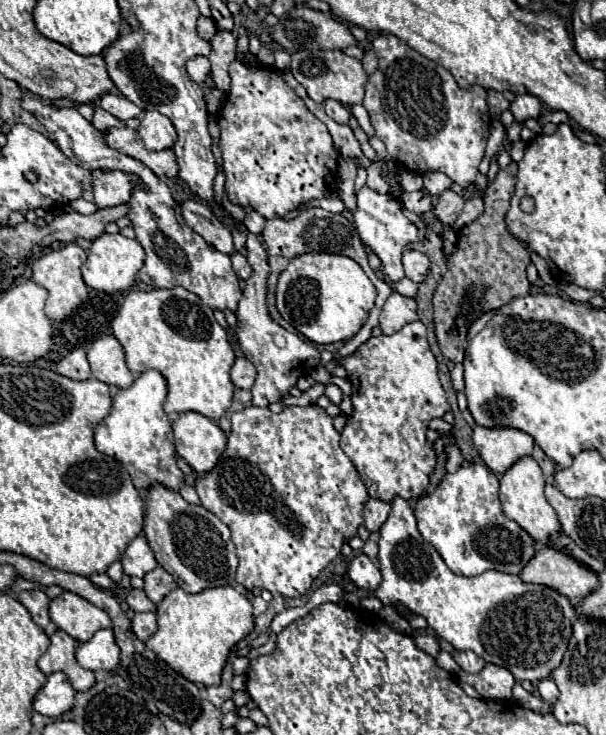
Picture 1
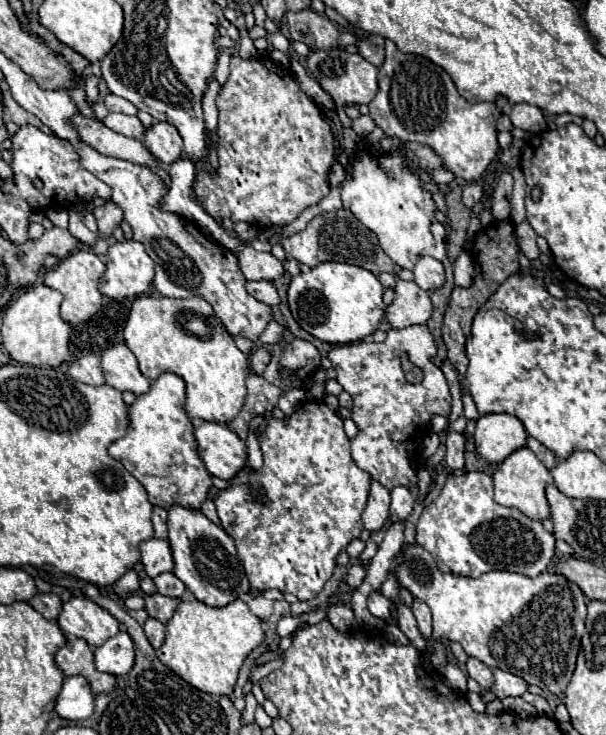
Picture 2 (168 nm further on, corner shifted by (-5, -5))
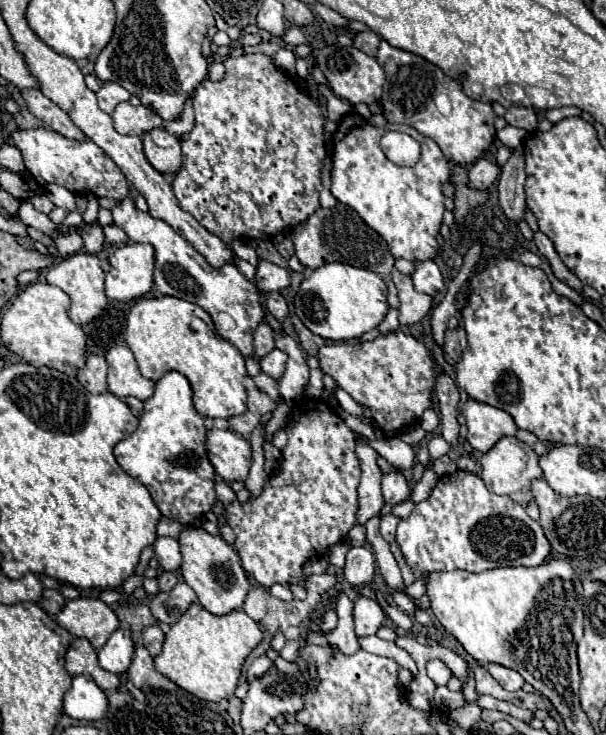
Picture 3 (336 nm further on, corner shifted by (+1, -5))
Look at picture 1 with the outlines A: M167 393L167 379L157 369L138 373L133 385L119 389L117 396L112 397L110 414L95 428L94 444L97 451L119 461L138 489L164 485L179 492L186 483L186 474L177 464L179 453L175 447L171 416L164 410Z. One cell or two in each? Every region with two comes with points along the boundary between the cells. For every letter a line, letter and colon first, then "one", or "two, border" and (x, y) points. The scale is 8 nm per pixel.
A: one

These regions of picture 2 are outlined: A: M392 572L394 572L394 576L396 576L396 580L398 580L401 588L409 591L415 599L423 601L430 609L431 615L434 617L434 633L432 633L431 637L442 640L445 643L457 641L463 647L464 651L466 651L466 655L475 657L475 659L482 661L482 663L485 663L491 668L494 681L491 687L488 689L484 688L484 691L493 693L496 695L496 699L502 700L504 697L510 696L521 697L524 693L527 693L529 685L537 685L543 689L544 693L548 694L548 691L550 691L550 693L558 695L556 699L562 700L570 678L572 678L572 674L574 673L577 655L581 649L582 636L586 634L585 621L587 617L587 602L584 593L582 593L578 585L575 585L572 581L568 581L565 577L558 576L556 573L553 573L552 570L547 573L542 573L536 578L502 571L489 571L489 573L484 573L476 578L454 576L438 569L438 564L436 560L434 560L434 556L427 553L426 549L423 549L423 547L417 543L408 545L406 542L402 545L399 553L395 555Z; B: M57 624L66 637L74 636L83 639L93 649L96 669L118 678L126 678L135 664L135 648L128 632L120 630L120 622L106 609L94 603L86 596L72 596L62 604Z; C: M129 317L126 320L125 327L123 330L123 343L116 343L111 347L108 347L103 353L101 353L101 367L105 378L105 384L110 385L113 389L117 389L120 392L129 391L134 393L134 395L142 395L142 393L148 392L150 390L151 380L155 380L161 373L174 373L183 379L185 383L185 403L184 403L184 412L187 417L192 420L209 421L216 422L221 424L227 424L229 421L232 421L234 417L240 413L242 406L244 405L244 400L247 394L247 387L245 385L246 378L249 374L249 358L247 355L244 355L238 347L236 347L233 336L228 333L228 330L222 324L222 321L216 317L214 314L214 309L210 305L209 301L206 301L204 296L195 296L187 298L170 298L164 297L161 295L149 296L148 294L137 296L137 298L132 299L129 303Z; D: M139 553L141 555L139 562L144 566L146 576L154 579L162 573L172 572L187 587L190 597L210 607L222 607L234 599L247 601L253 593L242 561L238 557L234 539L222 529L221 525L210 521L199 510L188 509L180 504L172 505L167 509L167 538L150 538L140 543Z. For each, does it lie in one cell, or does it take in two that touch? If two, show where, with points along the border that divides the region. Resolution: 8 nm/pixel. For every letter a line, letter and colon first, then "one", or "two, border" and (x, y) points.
A: two, border (491, 668), (497, 667), (517, 674), (528, 685)
B: two, border (120, 631), (106, 640), (93, 649)
C: two, border (124, 341), (127, 348), (135, 356), (139, 370), (151, 379)
D: two, border (167, 538), (173, 563), (172, 571)

